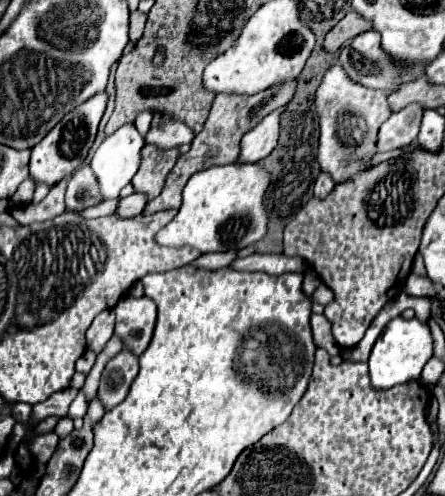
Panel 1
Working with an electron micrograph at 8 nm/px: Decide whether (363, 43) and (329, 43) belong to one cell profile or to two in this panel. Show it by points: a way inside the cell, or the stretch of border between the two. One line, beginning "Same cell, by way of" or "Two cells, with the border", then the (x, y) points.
Two cells, with the border (339, 53), (339, 51), (350, 40), (354, 40), (354, 38), (356, 38), (358, 34), (363, 34), (364, 32), (368, 32), (368, 30), (373, 29)

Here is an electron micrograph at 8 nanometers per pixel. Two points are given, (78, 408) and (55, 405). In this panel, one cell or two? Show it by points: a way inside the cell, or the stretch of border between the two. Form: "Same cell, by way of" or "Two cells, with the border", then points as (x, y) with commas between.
Two cells, with the border (69, 417), (70, 404), (78, 395), (79, 389)

